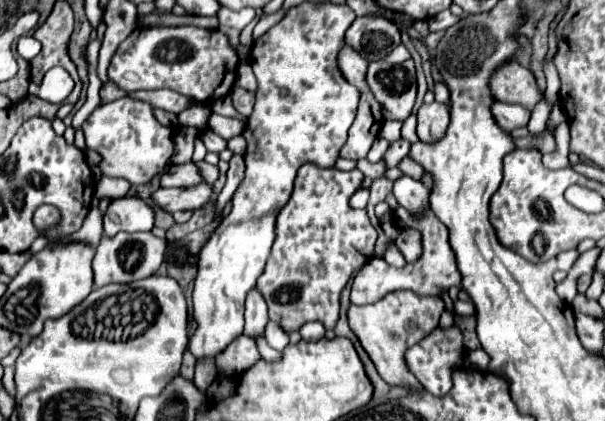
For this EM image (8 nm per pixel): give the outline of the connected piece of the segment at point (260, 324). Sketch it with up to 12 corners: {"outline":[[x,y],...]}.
{"outline":[[256,288],[246,298],[244,334],[264,336],[268,310]]}

